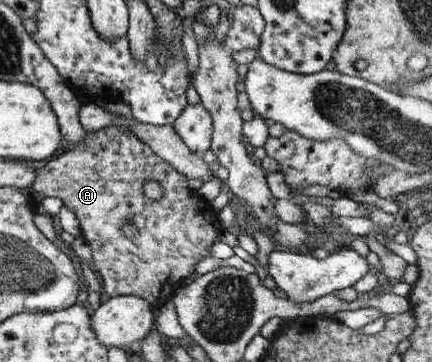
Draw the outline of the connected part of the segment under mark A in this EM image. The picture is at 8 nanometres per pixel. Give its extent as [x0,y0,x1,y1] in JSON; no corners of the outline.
[29,126,224,308]

